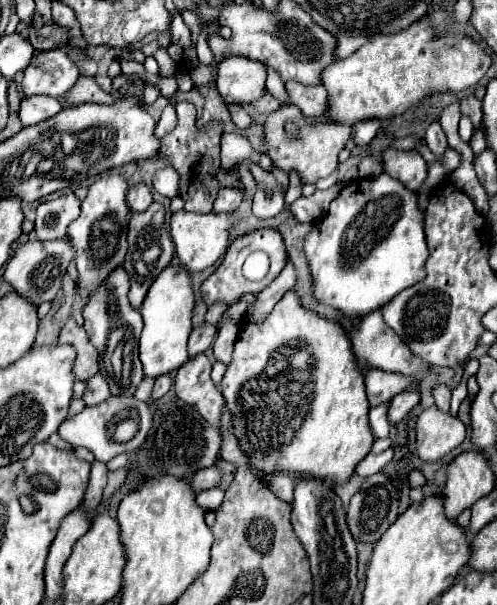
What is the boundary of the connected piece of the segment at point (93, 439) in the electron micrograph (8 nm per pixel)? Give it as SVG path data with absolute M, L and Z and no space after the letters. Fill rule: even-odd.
M111 395L111 397L105 399L103 403L93 405L93 407L85 407L79 415L75 415L75 417L63 421L61 427L59 427L59 435L61 435L65 441L69 441L73 447L87 447L87 449L91 449L91 451L95 453L95 459L97 459L97 461L107 463L107 461L111 461L113 457L117 457L119 453L131 453L131 451L139 449L139 445L141 445L143 439L147 437L147 431L151 429L151 411L153 411L153 409L151 409L147 403L143 403L143 401L135 399L135 397L115 397L115 395ZM125 409L135 409L135 411L139 413L139 431L137 431L137 435L135 435L131 441L127 441L127 443L115 443L115 441L111 439L109 423L113 421L115 415L119 415L119 413L125 411Z

